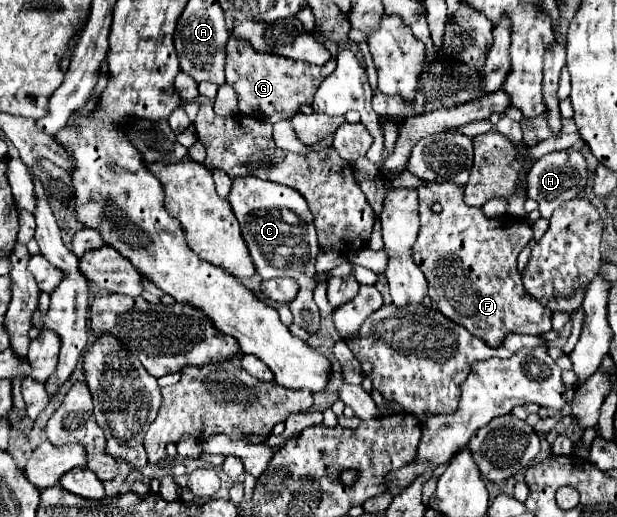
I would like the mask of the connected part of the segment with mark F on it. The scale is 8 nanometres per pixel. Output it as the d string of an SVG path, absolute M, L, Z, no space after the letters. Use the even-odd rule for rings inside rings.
M425 181L415 191L419 195L419 235L413 245L413 259L429 283L429 297L437 303L437 309L493 347L499 345L507 333L541 335L551 331L551 311L523 289L521 273L517 271L517 255L533 239L531 225L511 215L495 219L485 217L481 209L465 205L459 185ZM435 203L441 205L441 213L433 211Z

